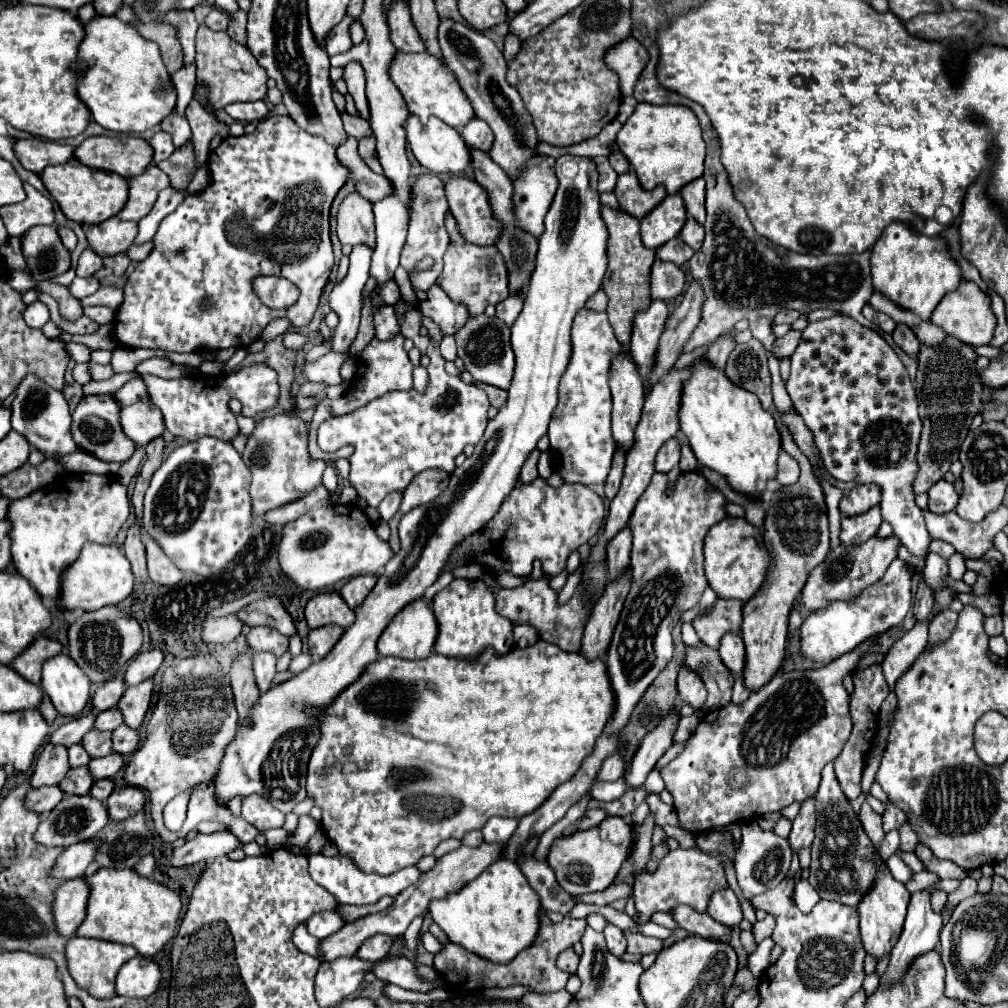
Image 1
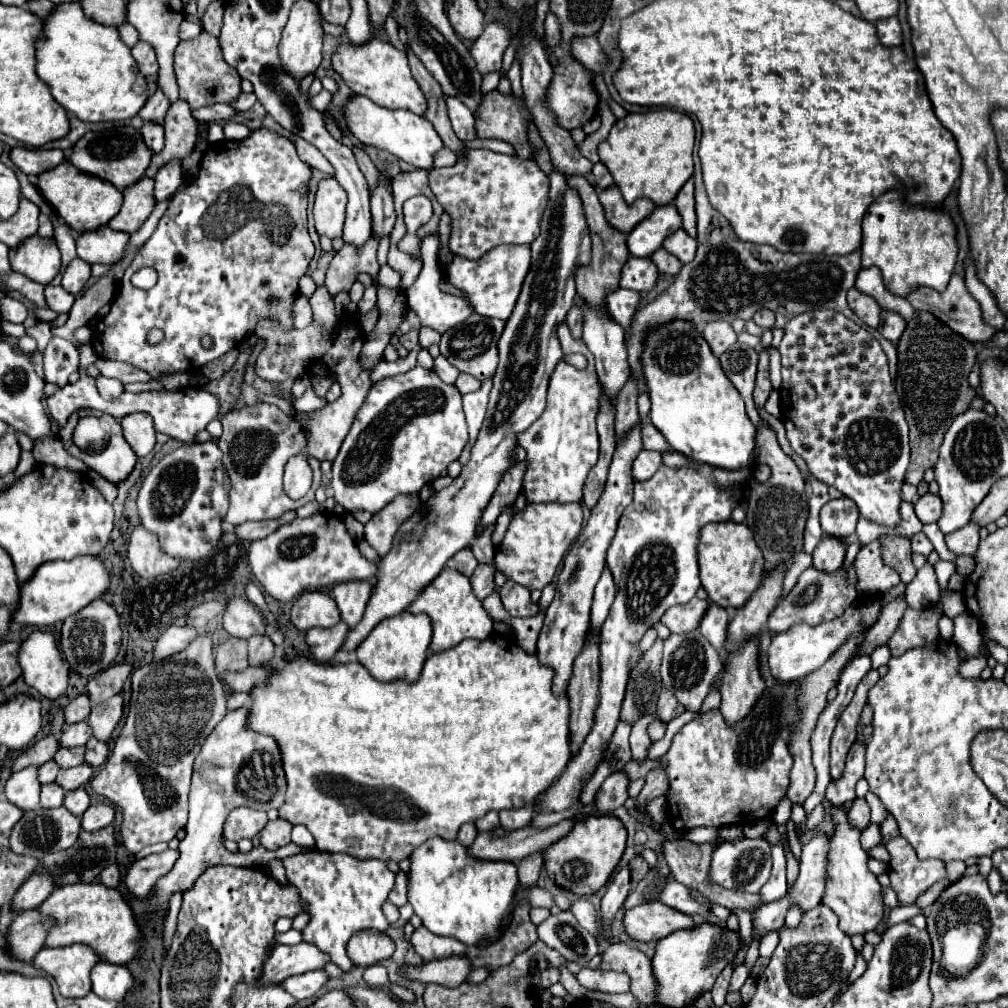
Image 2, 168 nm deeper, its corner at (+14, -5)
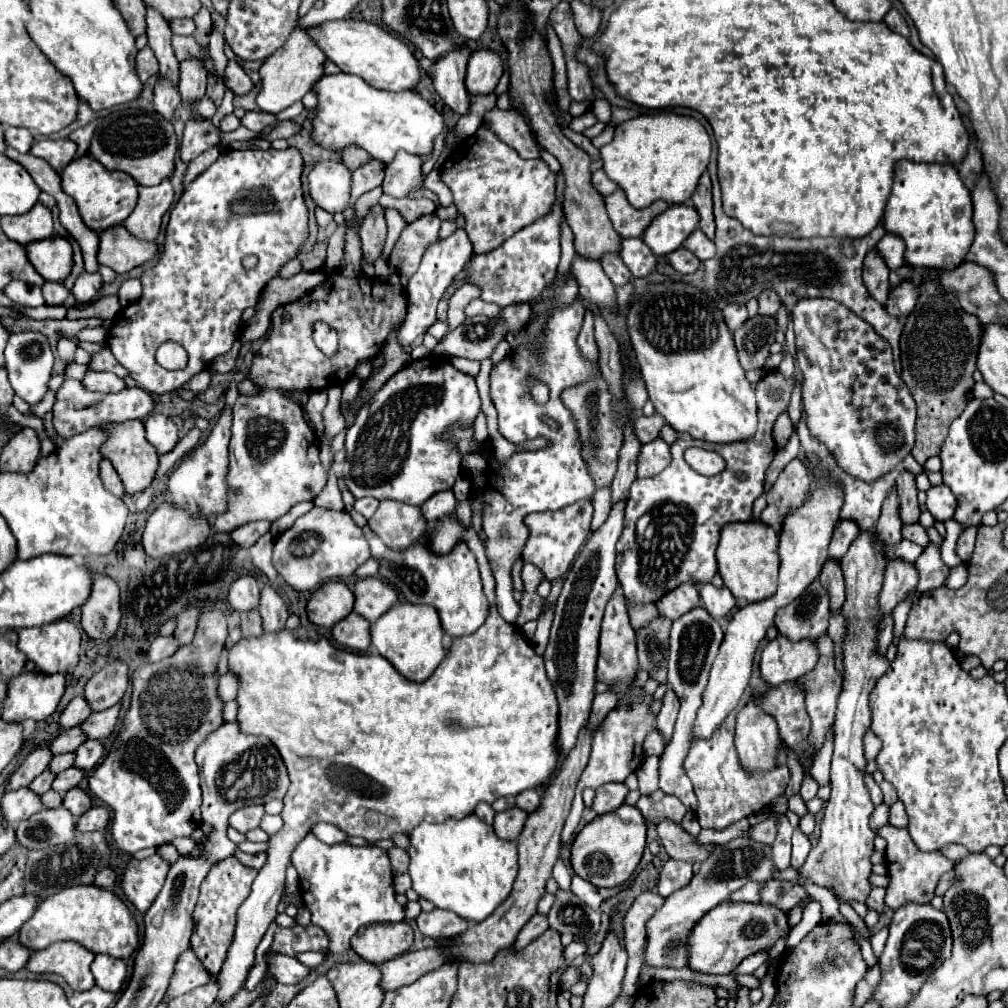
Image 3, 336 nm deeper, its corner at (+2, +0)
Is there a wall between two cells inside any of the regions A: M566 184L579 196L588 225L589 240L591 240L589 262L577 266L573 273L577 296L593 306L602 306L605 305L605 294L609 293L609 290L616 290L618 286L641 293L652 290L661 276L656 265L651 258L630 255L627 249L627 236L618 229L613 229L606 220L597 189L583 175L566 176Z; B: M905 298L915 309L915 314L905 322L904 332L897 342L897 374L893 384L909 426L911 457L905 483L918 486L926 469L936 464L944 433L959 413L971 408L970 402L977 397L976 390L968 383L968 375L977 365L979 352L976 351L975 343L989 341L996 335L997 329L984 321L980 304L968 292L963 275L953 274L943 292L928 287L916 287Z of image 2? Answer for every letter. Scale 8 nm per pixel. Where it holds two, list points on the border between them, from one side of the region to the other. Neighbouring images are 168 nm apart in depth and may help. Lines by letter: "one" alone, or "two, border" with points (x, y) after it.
A: two, border (630, 255), (619, 272), (619, 285)
B: two, border (915, 312), (918, 310), (928, 310), (974, 343)

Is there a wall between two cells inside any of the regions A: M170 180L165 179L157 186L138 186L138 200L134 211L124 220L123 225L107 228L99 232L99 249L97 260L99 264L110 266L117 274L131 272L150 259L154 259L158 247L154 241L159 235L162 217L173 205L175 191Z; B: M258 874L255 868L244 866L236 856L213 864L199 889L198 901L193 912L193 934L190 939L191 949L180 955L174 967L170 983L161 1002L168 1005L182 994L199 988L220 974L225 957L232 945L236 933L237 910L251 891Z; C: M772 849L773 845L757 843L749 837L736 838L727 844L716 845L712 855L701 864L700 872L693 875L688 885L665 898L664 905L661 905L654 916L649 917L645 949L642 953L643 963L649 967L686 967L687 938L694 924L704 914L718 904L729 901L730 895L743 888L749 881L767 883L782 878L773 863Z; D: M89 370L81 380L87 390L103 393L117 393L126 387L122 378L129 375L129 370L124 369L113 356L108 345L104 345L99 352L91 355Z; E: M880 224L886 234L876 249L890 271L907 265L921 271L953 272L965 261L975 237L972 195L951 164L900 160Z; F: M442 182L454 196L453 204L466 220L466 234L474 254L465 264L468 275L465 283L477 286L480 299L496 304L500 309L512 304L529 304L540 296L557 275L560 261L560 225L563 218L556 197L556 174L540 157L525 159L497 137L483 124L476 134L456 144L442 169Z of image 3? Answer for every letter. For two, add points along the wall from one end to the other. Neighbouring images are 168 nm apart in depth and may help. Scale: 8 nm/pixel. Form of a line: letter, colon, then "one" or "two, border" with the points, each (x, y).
A: two, border (122, 225), (133, 235), (141, 239), (153, 241)
B: two, border (191, 948), (203, 968), (213, 978)
C: one
D: two, border (89, 369), (112, 371), (121, 378)
E: two, border (886, 233), (897, 235), (903, 242), (903, 259), (905, 264)
F: two, border (557, 201), (545, 216), (522, 227), (500, 245), (484, 253), (474, 254)

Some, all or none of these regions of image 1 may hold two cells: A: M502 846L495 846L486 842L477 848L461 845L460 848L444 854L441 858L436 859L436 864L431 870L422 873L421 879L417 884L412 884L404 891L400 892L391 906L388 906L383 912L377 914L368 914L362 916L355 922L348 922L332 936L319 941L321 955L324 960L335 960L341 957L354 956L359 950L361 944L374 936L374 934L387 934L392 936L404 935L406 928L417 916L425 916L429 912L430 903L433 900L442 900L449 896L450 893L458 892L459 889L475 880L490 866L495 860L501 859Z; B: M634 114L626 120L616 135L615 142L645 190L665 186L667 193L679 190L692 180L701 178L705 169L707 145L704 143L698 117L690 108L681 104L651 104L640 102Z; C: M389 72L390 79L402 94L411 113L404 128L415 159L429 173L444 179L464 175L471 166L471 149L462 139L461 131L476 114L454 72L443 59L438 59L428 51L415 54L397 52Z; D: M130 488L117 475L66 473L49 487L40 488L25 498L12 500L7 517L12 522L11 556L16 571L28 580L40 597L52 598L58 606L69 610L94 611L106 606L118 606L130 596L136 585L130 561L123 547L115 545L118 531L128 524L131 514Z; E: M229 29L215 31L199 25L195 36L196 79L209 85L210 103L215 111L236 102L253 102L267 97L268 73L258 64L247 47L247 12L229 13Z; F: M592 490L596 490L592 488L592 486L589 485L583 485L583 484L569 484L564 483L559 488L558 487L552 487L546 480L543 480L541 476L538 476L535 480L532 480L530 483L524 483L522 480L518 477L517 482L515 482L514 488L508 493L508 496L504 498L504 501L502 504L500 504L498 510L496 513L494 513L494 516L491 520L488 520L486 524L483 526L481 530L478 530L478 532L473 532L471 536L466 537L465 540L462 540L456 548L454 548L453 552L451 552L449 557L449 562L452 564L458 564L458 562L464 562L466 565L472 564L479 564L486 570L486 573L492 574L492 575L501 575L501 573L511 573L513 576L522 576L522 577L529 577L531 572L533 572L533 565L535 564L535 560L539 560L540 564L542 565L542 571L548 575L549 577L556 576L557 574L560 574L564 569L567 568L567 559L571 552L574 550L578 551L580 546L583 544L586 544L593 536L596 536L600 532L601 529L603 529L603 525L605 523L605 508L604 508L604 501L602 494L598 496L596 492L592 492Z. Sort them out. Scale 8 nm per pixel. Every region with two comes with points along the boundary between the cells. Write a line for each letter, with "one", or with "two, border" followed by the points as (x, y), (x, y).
A: one
B: one
C: two, border (411, 115), (416, 115), (421, 120), (426, 120), (433, 115), (460, 131)
D: two, border (113, 543), (88, 542), (79, 551), (77, 558), (61, 574), (57, 602)
E: two, border (224, 31), (231, 39), (246, 46)
F: one

